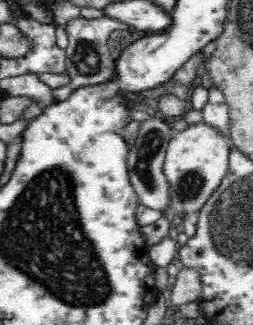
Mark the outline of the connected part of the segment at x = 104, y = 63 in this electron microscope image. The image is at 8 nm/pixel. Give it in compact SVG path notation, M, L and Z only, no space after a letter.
M79 16L66 24L65 32L69 43L65 49L65 63L71 83L52 89L52 94L57 101L67 100L71 92L78 87L104 84L104 82L110 82L116 76L114 59L110 57L110 51L112 50L108 47L108 37L113 30L124 28L128 28L128 26L125 26L119 20L106 16L93 19Z

